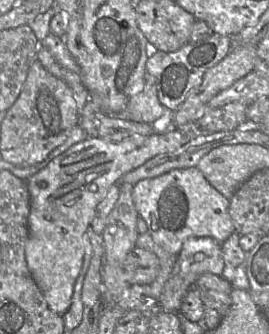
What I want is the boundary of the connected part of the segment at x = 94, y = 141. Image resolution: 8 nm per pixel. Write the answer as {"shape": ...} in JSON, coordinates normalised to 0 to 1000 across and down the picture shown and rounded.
{"shape":[[[729,371],[710,374],[680,374],[654,380],[654,386],[639,386],[613,401],[565,401],[554,407],[487,407],[457,422],[446,425],[409,425],[390,422],[364,410],[327,410],[320,419],[294,425],[268,440],[260,440],[249,452],[234,461],[201,473],[167,503],[115,527],[97,545],[104,554],[104,569],[112,578],[112,638],[104,650],[104,716],[93,737],[93,766],[104,805],[123,826],[138,856],[156,871],[160,886],[182,916],[182,925],[201,937],[234,946],[249,928],[260,922],[271,874],[275,874],[275,853],[279,844],[301,814],[312,763],[316,763],[316,740],[309,707],[312,698],[335,683],[338,665],[346,662],[357,638],[357,626],[364,611],[390,593],[405,563],[431,548],[446,548],[450,533],[491,512],[494,506],[532,494],[554,476],[606,458],[632,458],[654,452],[680,434],[695,431],[706,419],[743,401],[781,401],[747,392]]]}

